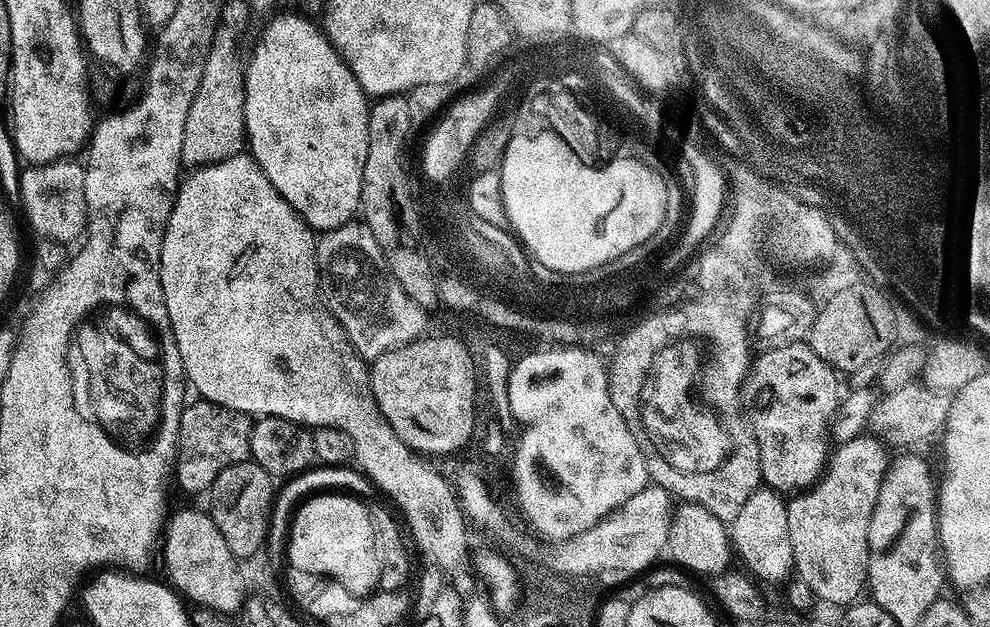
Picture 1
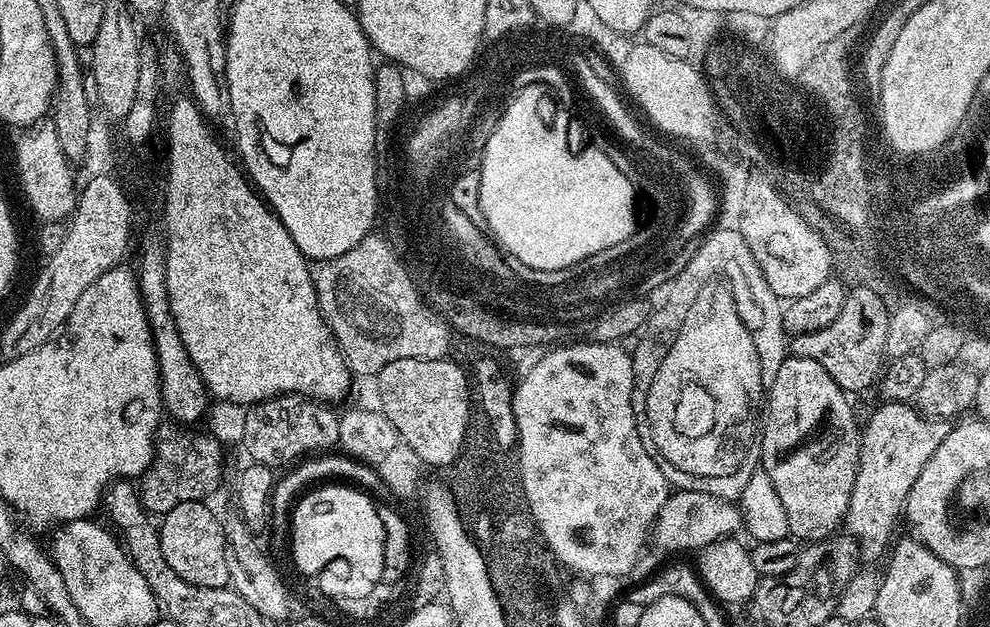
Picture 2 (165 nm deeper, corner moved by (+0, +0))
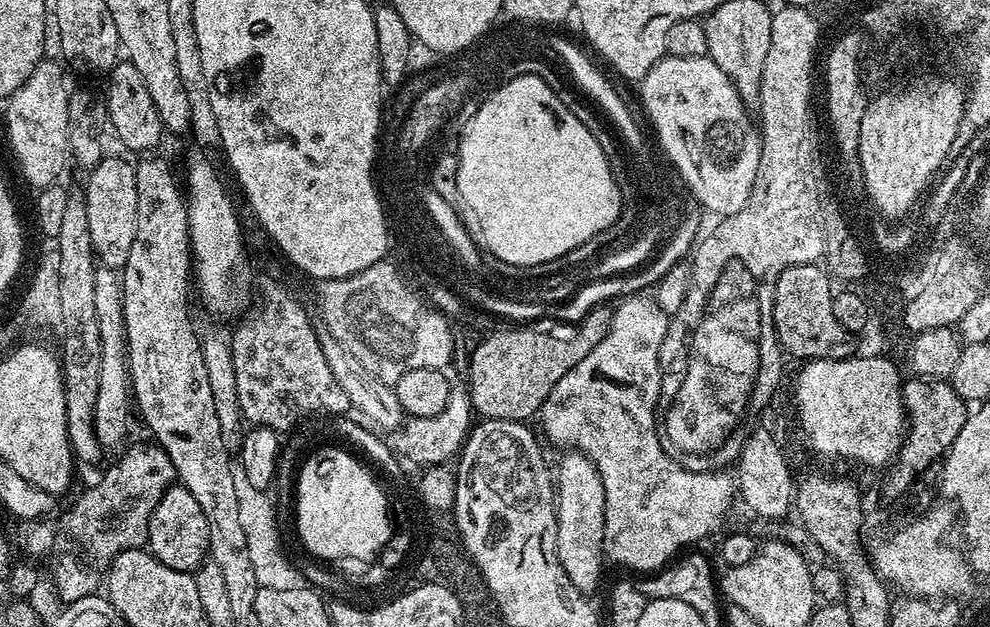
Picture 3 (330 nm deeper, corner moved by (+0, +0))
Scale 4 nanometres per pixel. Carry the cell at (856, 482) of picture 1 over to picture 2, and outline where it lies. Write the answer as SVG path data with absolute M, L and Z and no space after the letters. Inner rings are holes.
M884 402L881 405L869 418L868 425L865 423L862 428L860 465L843 522L847 535L858 542L859 555L863 559L865 556L868 562L876 562L880 555L885 555L893 539L892 531L899 520L901 523L910 486L918 482L922 466L926 466L934 450L942 446L942 438L946 438L950 427L949 421L931 419L908 402Z

